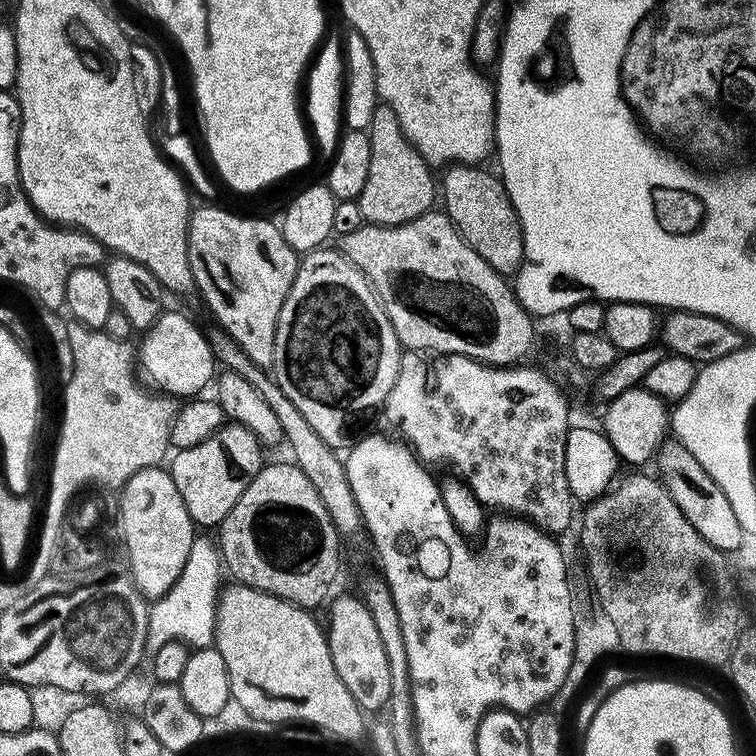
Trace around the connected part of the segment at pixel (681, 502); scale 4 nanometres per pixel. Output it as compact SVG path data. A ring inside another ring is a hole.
M668 442L660 448L659 460L660 468L664 471L662 480L670 498L678 502L678 510L682 510L690 526L694 526L694 530L698 530L698 534L702 534L702 538L706 538L706 542L710 542L710 546L714 546L719 552L735 553L742 542L744 531L742 526L738 526L738 518L734 518L734 506L730 506L730 498L726 498L714 478L710 478L710 474L702 470L698 458L694 458L694 454L690 454L690 450L686 450L683 444Z

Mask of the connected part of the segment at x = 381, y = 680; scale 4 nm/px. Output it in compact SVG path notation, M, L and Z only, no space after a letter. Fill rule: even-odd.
M342 594L336 598L334 596L329 606L330 626L328 625L326 635L335 670L363 711L381 711L392 696L392 687L390 664L386 659L386 650L383 649L382 638L379 637L374 618L371 617L363 599L357 595L354 597Z

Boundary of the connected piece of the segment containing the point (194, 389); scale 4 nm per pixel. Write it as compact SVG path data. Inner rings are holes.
M161 311L159 319L143 333L144 341L140 348L138 344L138 368L142 373L143 383L149 389L173 398L192 398L203 393L200 391L208 383L208 387L213 383L218 372L216 356L208 345L206 332L190 317L183 316L180 312L168 311Z

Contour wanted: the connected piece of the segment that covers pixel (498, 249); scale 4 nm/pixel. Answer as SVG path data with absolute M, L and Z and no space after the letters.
M454 164L443 169L444 177L438 180L438 196L444 204L442 210L451 218L453 226L474 250L486 258L500 276L515 277L524 262L522 226L510 202L504 182L495 171L483 172L483 167L471 164Z

